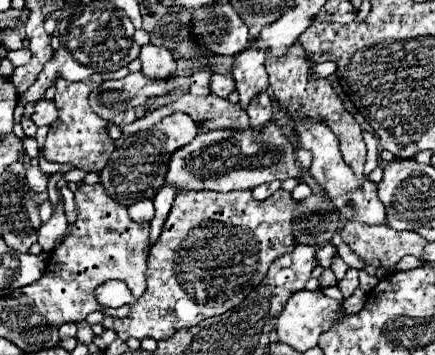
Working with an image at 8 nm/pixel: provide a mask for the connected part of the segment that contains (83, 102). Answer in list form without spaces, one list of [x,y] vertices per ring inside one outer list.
[[[102,74],[90,76],[84,82],[70,82],[64,80],[62,76],[56,80],[56,108],[60,110],[58,120],[50,126],[42,154],[46,160],[52,162],[60,162],[60,164],[74,164],[76,168],[84,170],[84,172],[94,172],[94,170],[102,170],[114,150],[114,140],[108,136],[108,132],[104,130],[108,126],[106,120],[100,120],[100,116],[96,116],[90,108],[88,96],[92,92],[92,88],[98,88],[102,84]]]

